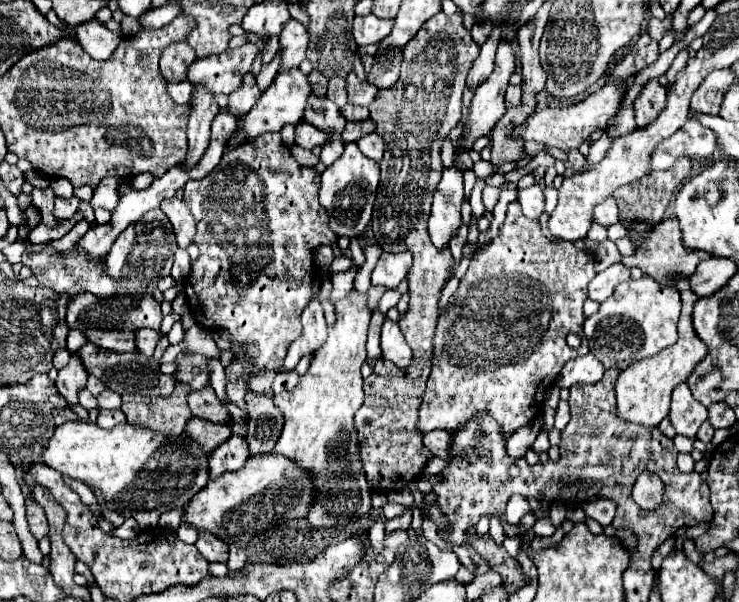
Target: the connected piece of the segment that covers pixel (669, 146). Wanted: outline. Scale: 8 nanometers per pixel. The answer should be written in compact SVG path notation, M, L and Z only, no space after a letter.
M690 118L684 124L684 128L680 128L678 132L674 132L674 136L658 144L650 160L650 172L668 170L674 164L674 160L680 156L704 158L704 156L712 156L716 150L718 148L714 142L714 132L698 124L698 120Z

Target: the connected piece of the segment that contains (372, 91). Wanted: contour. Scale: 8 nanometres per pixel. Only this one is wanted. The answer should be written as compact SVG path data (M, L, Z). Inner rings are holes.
M350 72L346 80L348 80L348 102L356 106L370 106L376 100L378 88L374 84L360 82L354 72Z

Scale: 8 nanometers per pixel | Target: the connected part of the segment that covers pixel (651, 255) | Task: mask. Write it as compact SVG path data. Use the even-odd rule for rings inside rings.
M666 218L666 220L662 220L660 224L656 224L652 230L648 230L644 234L644 238L640 240L640 244L638 244L638 248L636 248L636 252L632 256L622 256L620 262L624 266L628 266L628 268L638 266L644 274L652 276L654 280L666 282L668 276L674 274L674 272L682 272L686 276L692 274L696 270L698 262L704 260L704 258L708 258L708 256L710 256L708 252L686 248L684 242L682 242L682 230L680 230L678 218Z

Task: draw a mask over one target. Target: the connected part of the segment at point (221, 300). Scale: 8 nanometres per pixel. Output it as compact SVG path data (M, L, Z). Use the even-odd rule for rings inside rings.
M276 132L272 134L260 134L256 138L250 138L246 142L242 142L238 148L234 150L226 150L220 164L206 174L200 180L190 180L184 186L184 202L190 208L194 220L198 222L198 232L194 236L194 242L200 248L200 256L192 262L192 270L190 276L184 282L184 292L188 296L190 306L194 308L194 318L198 322L214 322L214 328L226 330L232 334L232 352L240 362L256 362L256 364L230 364L226 366L226 398L230 402L234 402L240 410L246 410L246 400L244 396L250 392L248 390L248 380L252 378L252 372L260 372L260 370L280 370L282 362L284 362L284 354L288 350L288 346L302 334L302 324L300 324L300 314L304 310L304 306L310 302L312 292L310 292L310 284L314 280L314 250L322 244L332 244L336 242L336 234L330 230L328 226L328 216L326 216L326 208L320 204L318 200L318 190L320 190L320 174L314 172L314 168L306 168L302 164L296 162L296 158L290 154L290 148L282 148L280 136ZM290 260L300 260L300 274L296 272L296 266L292 266Z

